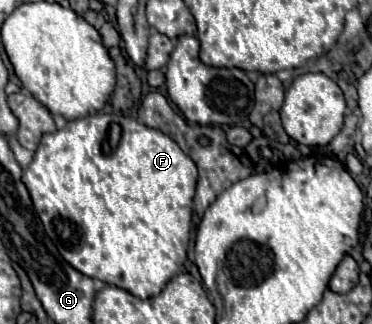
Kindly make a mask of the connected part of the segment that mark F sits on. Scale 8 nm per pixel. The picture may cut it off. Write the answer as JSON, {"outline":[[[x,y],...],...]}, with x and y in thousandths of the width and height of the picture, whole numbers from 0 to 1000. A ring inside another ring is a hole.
{"outline":[[[266,346],[220,361],[220,367],[199,367],[199,373],[183,373],[161,355],[151,355],[145,373],[151,404],[124,410],[113,423],[108,454],[102,454],[81,515],[59,540],[59,559],[81,590],[91,645],[97,645],[97,657],[102,657],[102,670],[124,707],[124,725],[151,750],[161,787],[215,843],[226,843],[247,861],[269,861],[290,880],[312,880],[323,892],[339,892],[376,923],[398,923],[398,917],[425,910],[435,898],[435,886],[478,843],[478,830],[500,806],[500,762],[511,744],[511,694],[516,694],[516,608],[527,590],[527,546],[532,546],[522,497],[452,417],[441,417],[425,398],[403,398],[403,392],[382,386],[355,361]]]}

